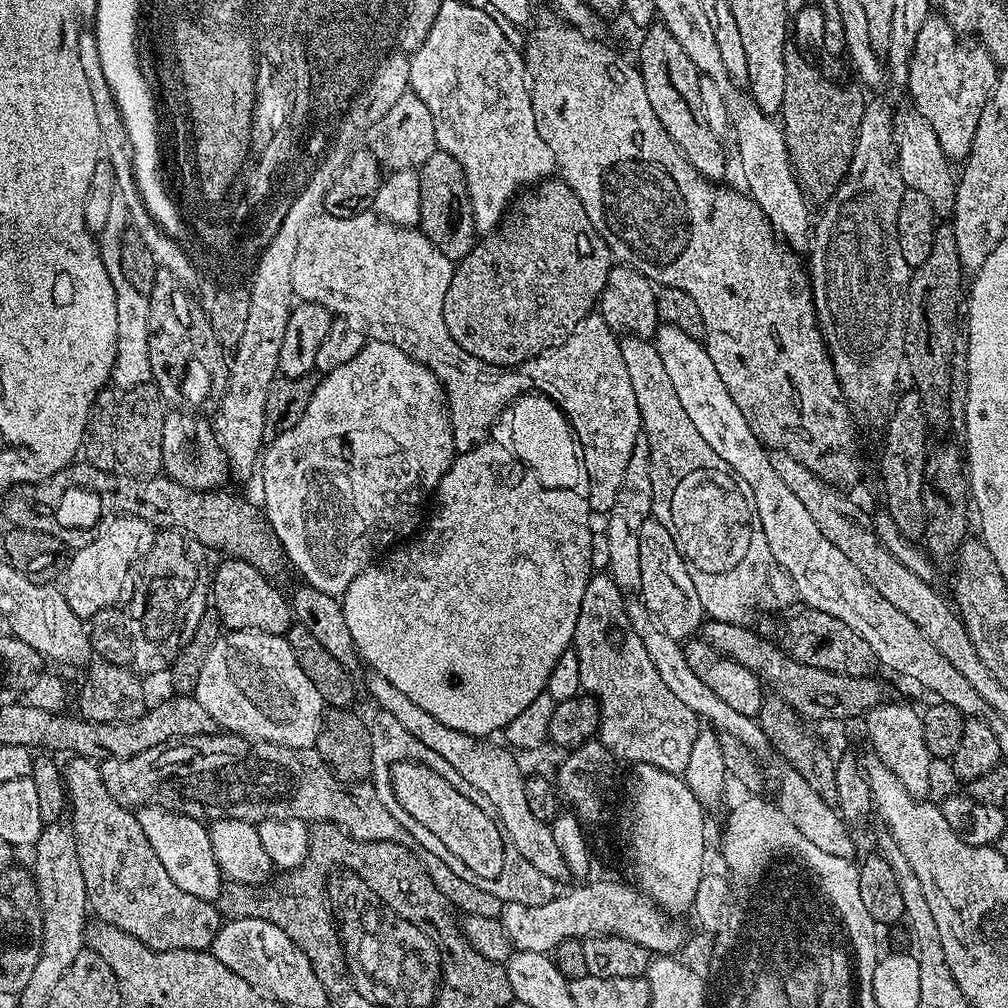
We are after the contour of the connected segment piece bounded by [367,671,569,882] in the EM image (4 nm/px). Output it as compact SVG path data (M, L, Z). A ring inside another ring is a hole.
M369 671L368 692L376 699L376 708L382 712L394 714L398 718L400 725L418 742L422 742L425 748L434 750L434 754L442 754L444 763L453 769L463 778L474 790L478 790L486 797L492 809L496 812L496 818L500 821L500 826L507 836L509 844L512 844L530 866L535 866L537 870L542 870L546 878L557 882L563 881L563 876L569 875L566 866L566 858L562 858L562 850L558 850L557 844L552 837L552 830L549 825L544 824L538 818L534 818L530 806L526 806L526 790L524 789L524 776L520 772L520 764L515 760L513 753L507 747L499 743L491 744L493 741L488 738L477 738L454 730L434 718L434 714L426 714L422 706L410 702L406 694L402 694L393 684L386 682L382 674ZM512 755L512 756L511 756Z

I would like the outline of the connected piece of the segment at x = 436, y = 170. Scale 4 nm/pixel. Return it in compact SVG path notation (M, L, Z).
M439 150L430 154L430 158L426 158L426 162L419 165L418 171L420 173L420 218L418 227L426 238L430 238L430 242L434 242L434 246L438 246L438 250L442 250L442 254L446 254L446 258L458 262L462 258L466 258L466 254L470 254L470 250L478 242L476 225L472 223L472 207L468 197L466 174L454 157Z

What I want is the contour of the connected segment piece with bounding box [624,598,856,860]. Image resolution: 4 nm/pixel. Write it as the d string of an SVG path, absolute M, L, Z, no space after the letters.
M629 599L625 603L624 609L630 618L630 626L634 626L634 634L638 634L638 638L642 638L642 646L646 646L646 654L650 654L650 662L654 662L654 670L658 670L658 675L662 677L662 682L666 682L666 687L685 706L690 706L690 710L697 718L701 721L709 720L713 724L709 725L717 733L726 731L729 734L734 734L765 765L773 763L772 774L770 770L770 780L772 776L773 782L776 783L776 796L774 795L776 807L782 810L782 814L786 814L788 821L801 834L810 838L810 842L814 842L814 846L818 846L818 850L826 850L826 854L838 854L838 858L852 860L855 857L856 844L852 841L851 834L848 833L849 825L841 819L839 811L831 803L824 801L814 792L813 787L806 782L805 778L802 778L801 774L798 774L798 771L794 770L784 759L778 758L758 720L741 714L739 710L731 708L727 702L722 702L722 698L718 698L718 694L714 694L714 690L710 690L710 686L705 686L699 680L698 674L694 674L694 670L690 670L690 662L686 662L684 644L670 638L670 634L661 630L643 600Z

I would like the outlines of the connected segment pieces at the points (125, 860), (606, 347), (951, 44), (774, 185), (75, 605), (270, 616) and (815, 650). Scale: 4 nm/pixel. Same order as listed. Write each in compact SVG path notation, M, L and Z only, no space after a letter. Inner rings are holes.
M73 755L70 762L62 768L62 777L67 799L70 801L70 823L72 833L78 846L78 862L82 866L82 878L86 881L86 894L91 915L99 923L116 926L130 938L136 938L155 952L166 950L208 950L218 934L222 917L220 909L213 901L194 898L194 894L186 894L181 890L170 874L166 874L158 854L154 854L154 846L146 834L142 834L140 817L135 811L123 808L106 790L106 782L102 782L100 764L95 759Z
M587 316L578 322L562 346L527 360L519 365L518 372L532 383L529 385L535 391L547 396L572 425L582 457L589 509L596 514L608 513L614 506L614 498L618 498L626 462L630 462L636 441L642 436L638 402L634 398L634 386L630 386L630 370L622 362L617 333L603 316Z
M929 15L928 20L922 26L922 34L918 34L918 42L914 46L906 91L912 95L913 102L917 104L915 107L919 115L924 116L926 122L930 122L934 134L938 134L938 142L949 161L963 161L970 152L979 116L996 85L997 75L997 62L985 50L983 44L972 38L958 38L956 29L944 19L943 15Z
M746 102L737 112L735 109L734 132L735 128L736 140L740 146L740 168L744 171L745 182L748 183L747 195L764 211L777 233L793 249L800 250L800 247L803 244L805 247L810 240L810 200L796 177L781 125L754 103Z
M112 514L107 518L109 520L104 525L101 523L95 529L96 537L73 554L72 561L68 564L68 581L62 584L66 602L70 602L70 610L74 610L74 614L82 618L121 603L120 595L124 592L128 571L131 568L133 571L142 550L152 546L158 535L157 529L150 522L137 516Z
M231 558L221 559L221 564L215 565L210 576L210 604L217 608L222 625L225 629L234 632L265 632L275 636L284 636L294 623L294 613L287 595L284 596L275 588L273 581L264 576L250 562L234 560Z
M807 606L789 611L784 618L784 625L780 628L784 635L783 647L800 664L818 666L818 670L830 670L847 676L872 676L878 668L874 650L870 650L866 638L862 638L862 634L854 634L842 618L834 618L822 610Z

